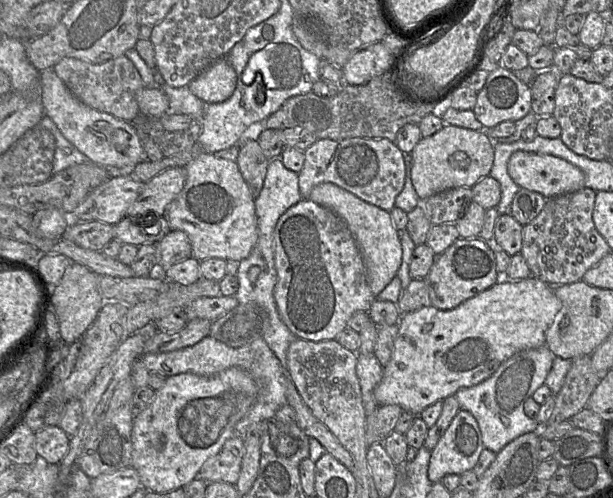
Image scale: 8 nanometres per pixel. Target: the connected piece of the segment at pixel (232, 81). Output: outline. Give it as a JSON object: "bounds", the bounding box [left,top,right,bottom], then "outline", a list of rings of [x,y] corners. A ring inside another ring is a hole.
{"bounds":[188,57,236,104],"outline":[[[224,57],[203,70],[188,84],[188,88],[203,102],[210,104],[227,100],[233,94],[236,84],[236,72]]]}

